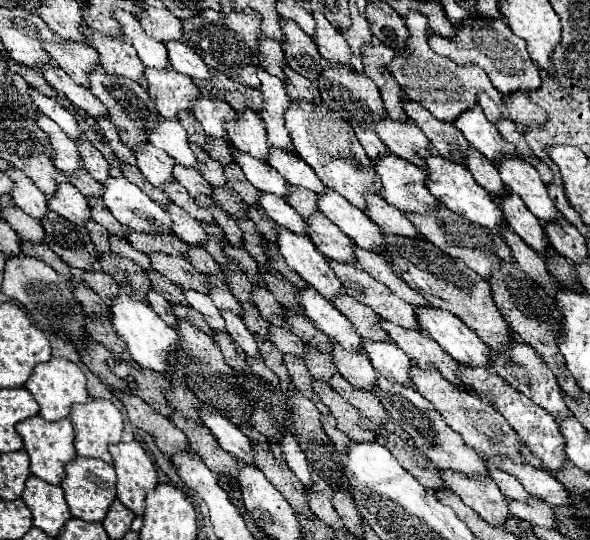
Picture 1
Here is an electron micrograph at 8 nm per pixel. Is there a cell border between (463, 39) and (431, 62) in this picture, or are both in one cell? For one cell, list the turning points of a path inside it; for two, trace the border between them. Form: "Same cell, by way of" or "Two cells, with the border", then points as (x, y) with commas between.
Two cells, with the border (427, 42), (430, 49), (434, 50), (434, 53), (438, 53), (442, 57), (448, 57), (448, 59), (452, 59), (452, 61), (462, 65)

